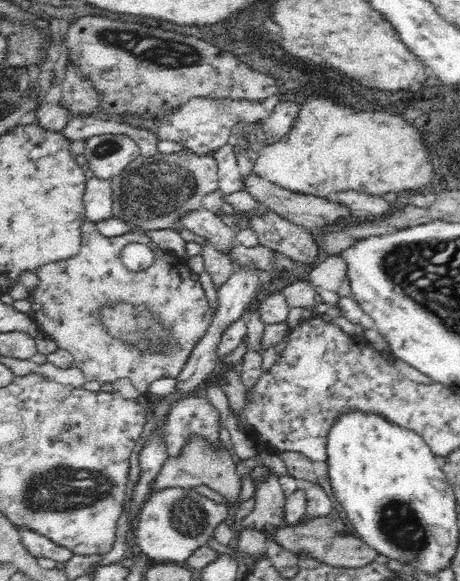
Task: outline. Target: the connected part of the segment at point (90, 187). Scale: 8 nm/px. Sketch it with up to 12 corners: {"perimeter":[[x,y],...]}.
{"perimeter":[[111,179],[86,180],[85,218],[96,223],[113,216]]}

